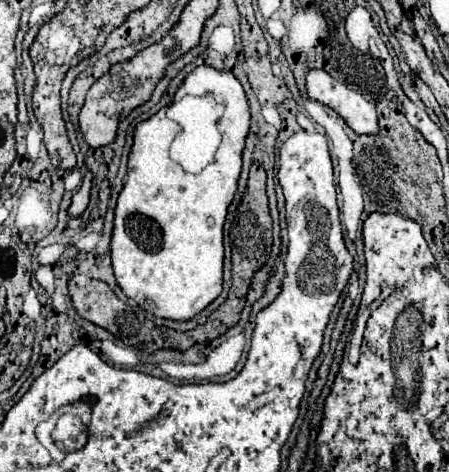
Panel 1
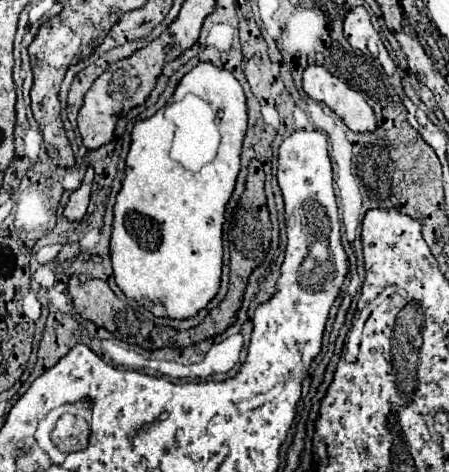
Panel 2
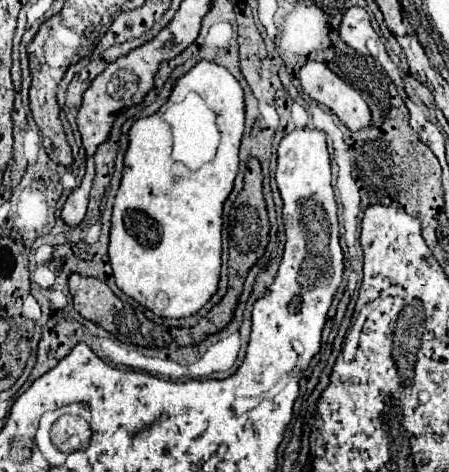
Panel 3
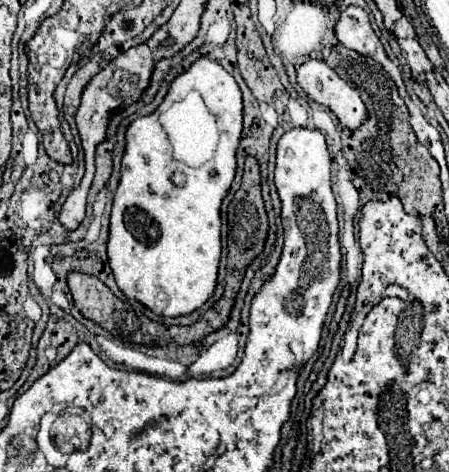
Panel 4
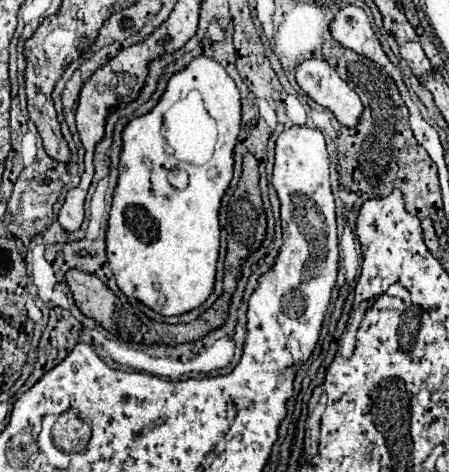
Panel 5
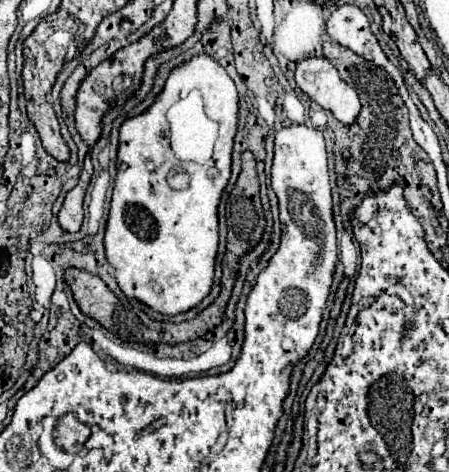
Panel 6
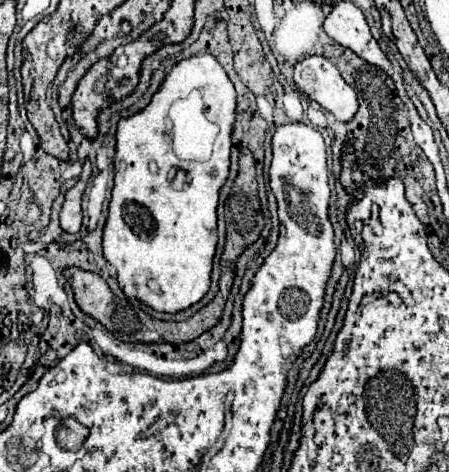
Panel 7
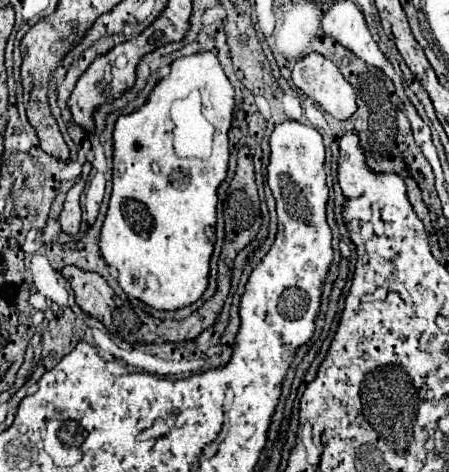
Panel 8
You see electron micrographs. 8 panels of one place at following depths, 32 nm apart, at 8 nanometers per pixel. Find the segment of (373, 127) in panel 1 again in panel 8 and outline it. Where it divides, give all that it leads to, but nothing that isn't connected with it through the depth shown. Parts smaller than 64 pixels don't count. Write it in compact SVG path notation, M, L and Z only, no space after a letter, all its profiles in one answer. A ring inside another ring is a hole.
M308 54L300 60L296 60L296 64L292 66L292 82L314 102L318 102L328 114L332 114L338 120L348 120L354 112L356 112L356 94L352 84L342 76L342 72L336 68L336 64L332 64L328 58L324 58L322 54Z

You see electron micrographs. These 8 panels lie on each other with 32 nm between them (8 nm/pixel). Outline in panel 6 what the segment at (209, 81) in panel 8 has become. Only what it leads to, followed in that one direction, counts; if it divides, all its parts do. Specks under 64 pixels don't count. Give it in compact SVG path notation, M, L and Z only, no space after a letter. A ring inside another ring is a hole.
M208 54L194 56L188 62L176 66L170 72L162 92L156 96L154 104L146 112L128 118L120 124L120 144L116 160L118 174L110 202L110 216L104 232L104 248L108 262L116 270L116 282L128 298L136 298L162 314L180 314L194 308L208 296L214 278L214 258L218 252L218 202L230 178L230 156L236 124L236 86L232 78L226 74L226 70ZM172 168L184 168L188 172L190 184L186 190L170 188L168 172Z

